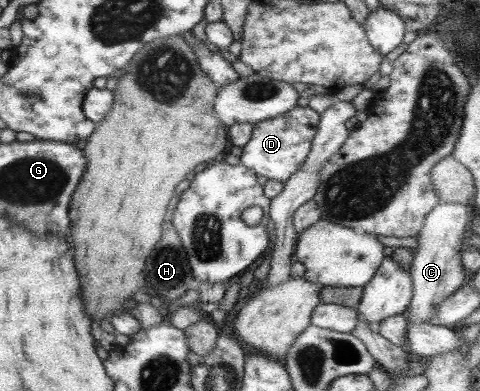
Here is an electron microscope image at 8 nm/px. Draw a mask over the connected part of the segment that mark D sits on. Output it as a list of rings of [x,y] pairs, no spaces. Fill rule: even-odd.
[[[294,105],[292,110],[274,116],[266,121],[252,123],[250,141],[242,146],[240,164],[254,172],[256,176],[263,176],[268,180],[276,180],[284,184],[292,174],[295,174],[311,148],[316,134],[319,114],[308,106]]]

